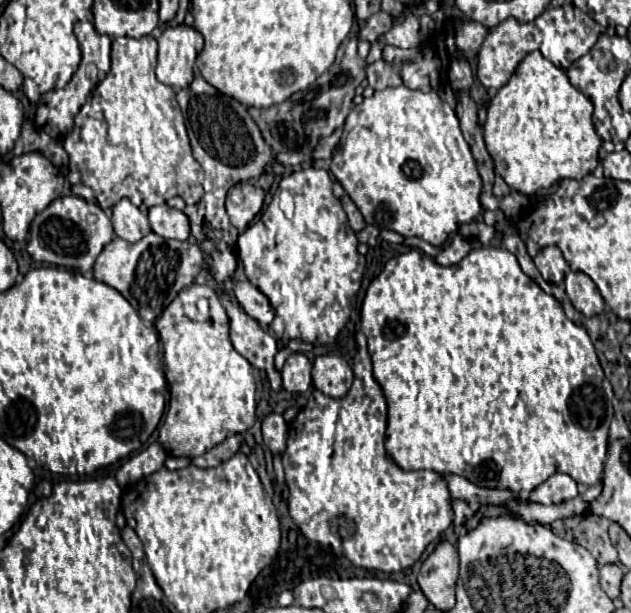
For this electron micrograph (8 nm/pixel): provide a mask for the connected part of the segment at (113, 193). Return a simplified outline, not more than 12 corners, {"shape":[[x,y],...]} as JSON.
{"shape":[[115,37],[63,147],[103,211],[197,203],[157,41]]}

